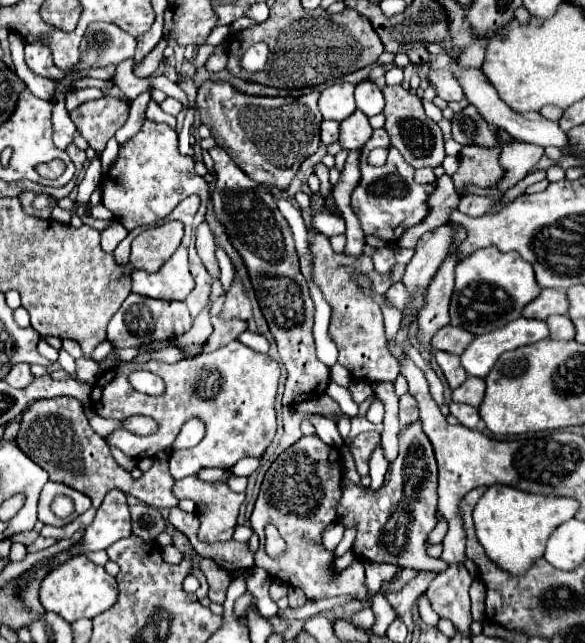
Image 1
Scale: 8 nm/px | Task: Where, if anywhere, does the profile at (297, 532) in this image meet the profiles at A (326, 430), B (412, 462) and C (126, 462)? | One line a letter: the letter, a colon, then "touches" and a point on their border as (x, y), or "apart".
A: touches (327, 443)
B: touches (339, 499)
C: apart

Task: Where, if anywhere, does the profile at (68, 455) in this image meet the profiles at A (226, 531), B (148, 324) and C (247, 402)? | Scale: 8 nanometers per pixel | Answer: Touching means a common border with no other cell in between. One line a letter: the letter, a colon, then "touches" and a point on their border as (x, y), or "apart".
A: touches (172, 491)
B: apart
C: touches (169, 469)

